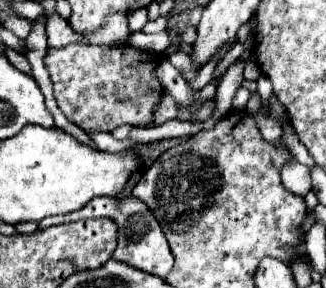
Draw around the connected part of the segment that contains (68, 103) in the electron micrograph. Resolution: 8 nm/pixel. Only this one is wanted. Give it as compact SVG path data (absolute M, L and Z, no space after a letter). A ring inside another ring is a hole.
M85 42L69 44L65 48L49 48L45 52L45 68L51 74L53 80L53 92L57 106L61 112L79 128L83 130L101 130L101 132L111 132L113 128L121 124L131 124L131 126L141 126L141 128L151 128L153 126L153 108L157 108L157 102L161 102L161 82L157 82L157 66L159 66L161 56L149 50L139 50L133 48L131 44L111 44L111 46L93 46Z

